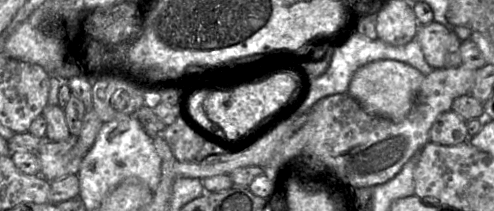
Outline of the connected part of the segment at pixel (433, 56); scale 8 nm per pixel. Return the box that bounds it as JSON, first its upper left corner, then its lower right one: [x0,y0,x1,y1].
[418,21,449,70]

